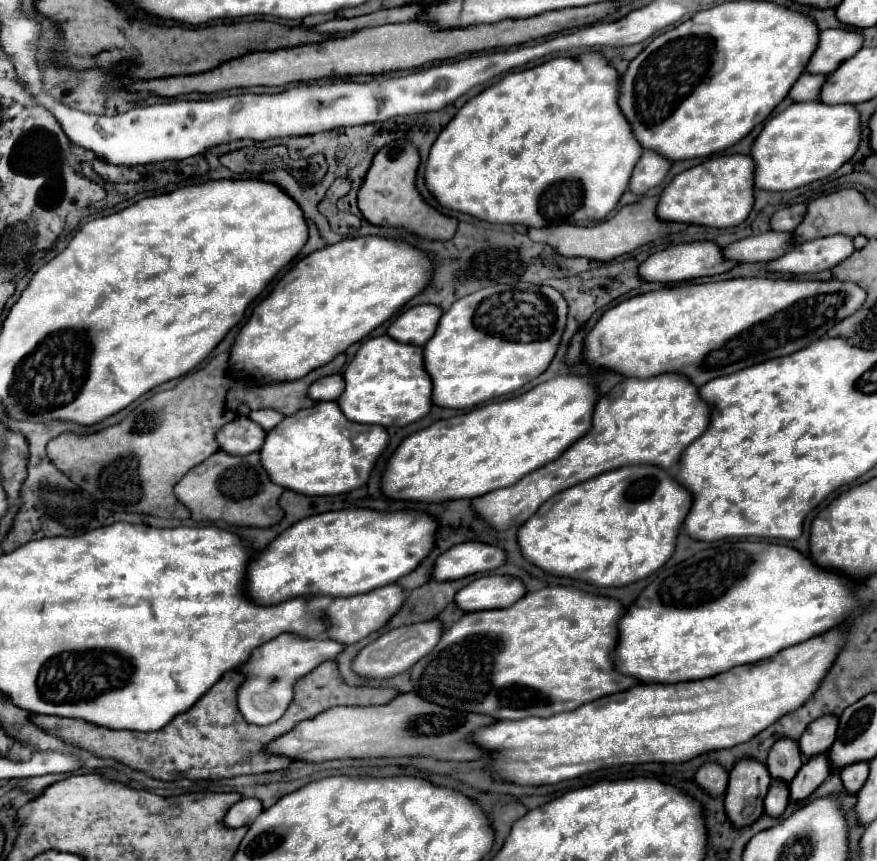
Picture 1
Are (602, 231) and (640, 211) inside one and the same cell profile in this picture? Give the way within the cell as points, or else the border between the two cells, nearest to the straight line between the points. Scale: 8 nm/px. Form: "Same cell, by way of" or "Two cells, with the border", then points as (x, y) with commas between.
Same cell, by way of (623, 229)

